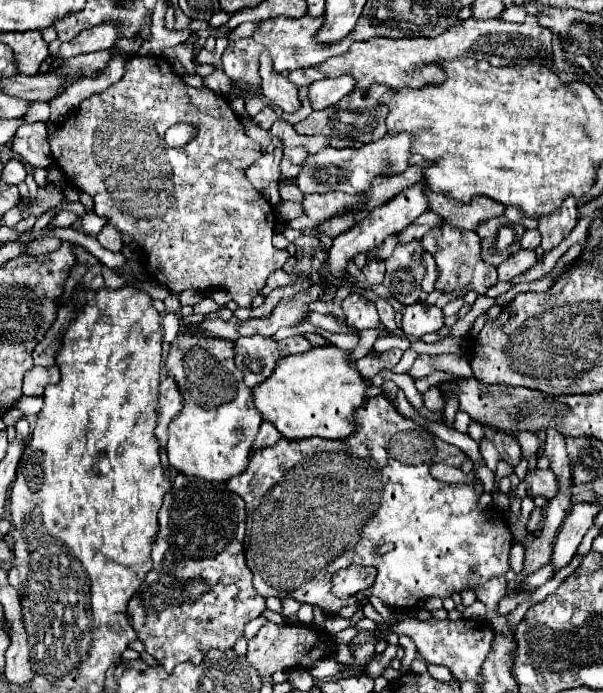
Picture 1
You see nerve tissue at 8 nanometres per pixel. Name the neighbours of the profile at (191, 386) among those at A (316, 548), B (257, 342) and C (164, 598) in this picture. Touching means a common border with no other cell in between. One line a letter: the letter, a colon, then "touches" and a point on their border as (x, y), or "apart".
A: touches (244, 470)
B: touches (241, 372)
C: touches (199, 477)

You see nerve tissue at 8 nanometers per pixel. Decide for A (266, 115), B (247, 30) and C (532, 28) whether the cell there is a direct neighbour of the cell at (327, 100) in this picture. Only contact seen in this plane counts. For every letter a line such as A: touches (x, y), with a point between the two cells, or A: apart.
A: apart
B: apart
C: touches (345, 74)

